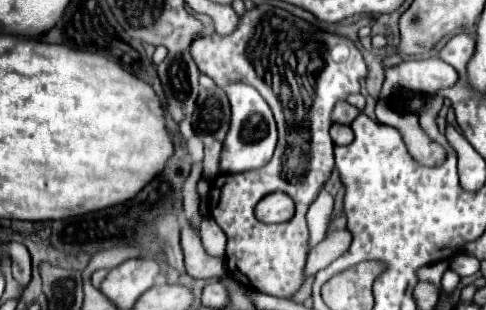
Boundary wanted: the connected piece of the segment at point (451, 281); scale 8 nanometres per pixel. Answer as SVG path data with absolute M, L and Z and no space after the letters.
M452 270L444 272L444 276L442 276L442 288L444 288L446 294L452 294L458 288L458 282L460 282L460 278L456 274L452 274Z

